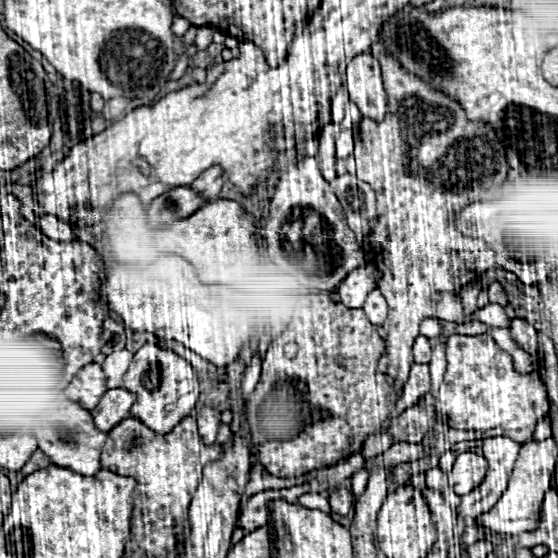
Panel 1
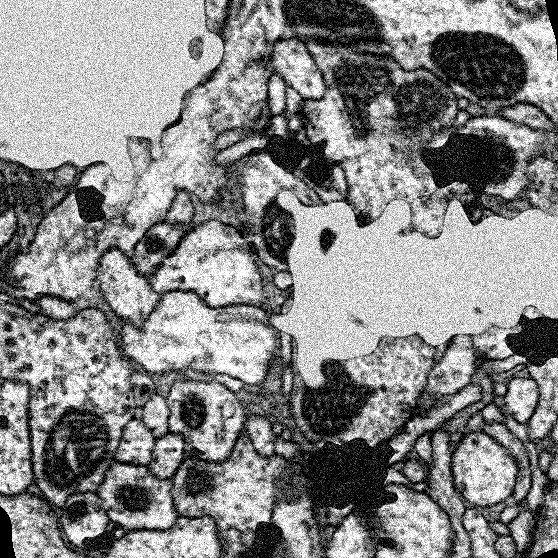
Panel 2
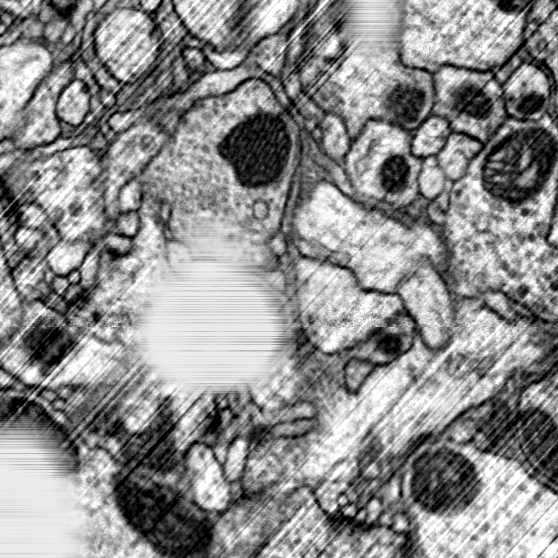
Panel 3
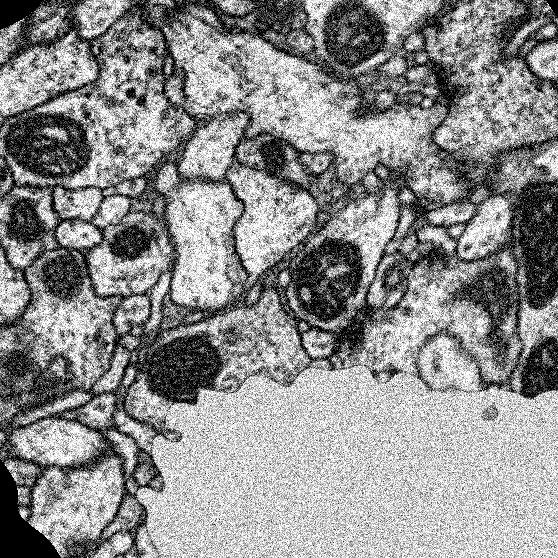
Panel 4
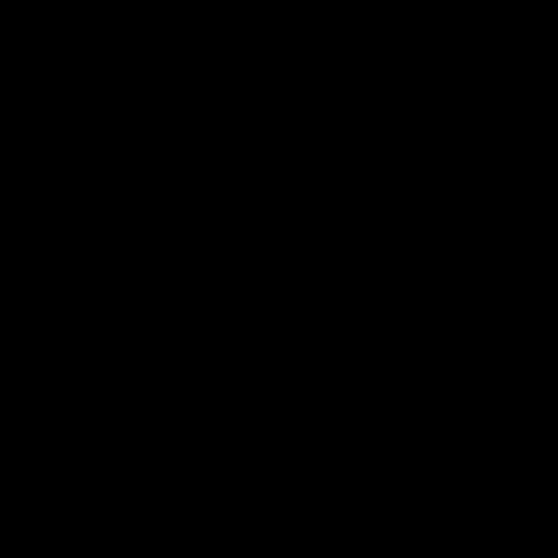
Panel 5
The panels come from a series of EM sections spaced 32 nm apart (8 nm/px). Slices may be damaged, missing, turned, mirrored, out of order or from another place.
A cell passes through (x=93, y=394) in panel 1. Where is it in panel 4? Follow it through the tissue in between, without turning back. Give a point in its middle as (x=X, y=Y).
(x=84, y=203)

